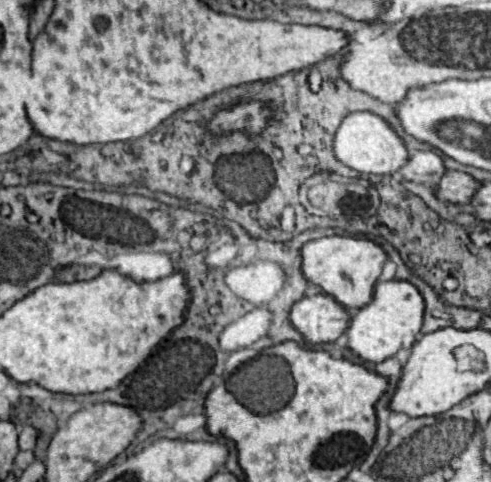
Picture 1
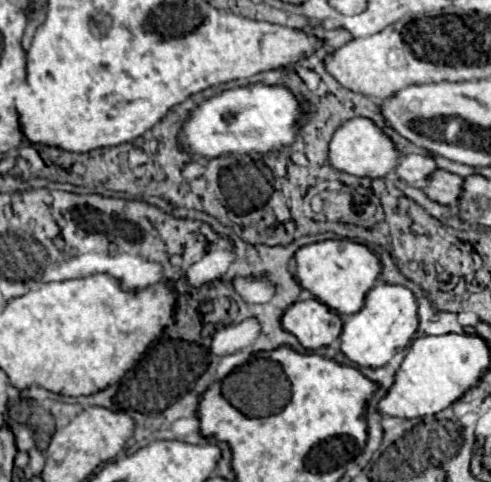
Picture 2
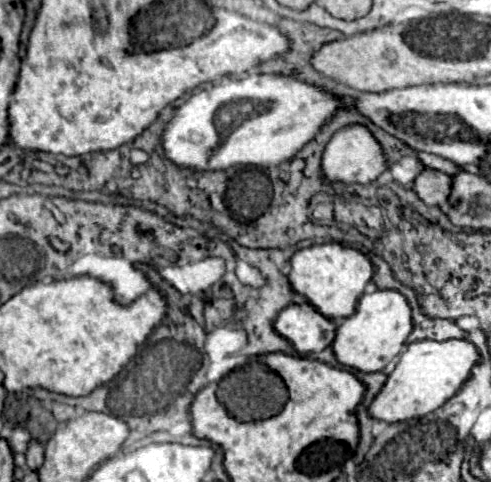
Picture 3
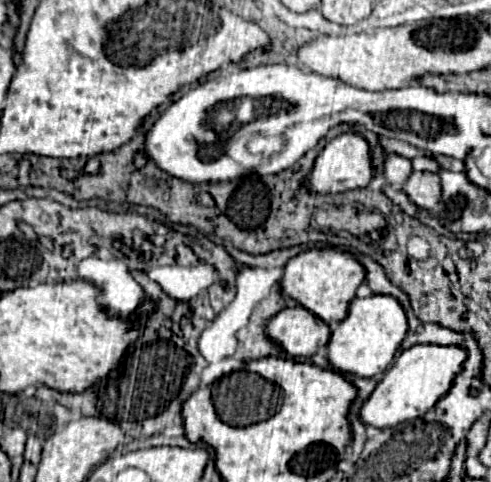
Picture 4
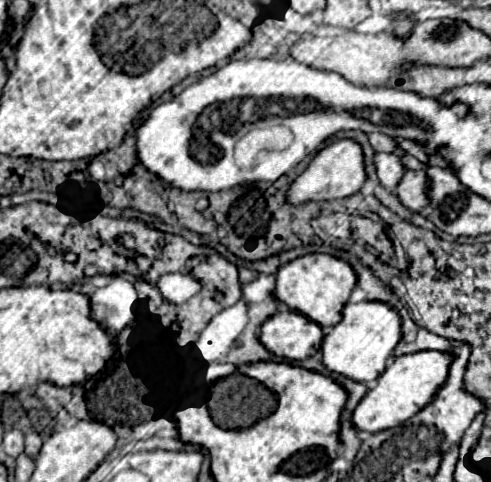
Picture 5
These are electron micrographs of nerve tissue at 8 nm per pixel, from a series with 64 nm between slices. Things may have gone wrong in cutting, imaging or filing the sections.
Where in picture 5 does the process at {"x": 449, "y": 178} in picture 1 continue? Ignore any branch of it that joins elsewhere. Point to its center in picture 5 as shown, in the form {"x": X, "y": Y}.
{"x": 414, "y": 189}

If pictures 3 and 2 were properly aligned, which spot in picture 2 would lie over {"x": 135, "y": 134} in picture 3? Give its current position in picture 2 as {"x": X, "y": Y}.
{"x": 135, "y": 134}

